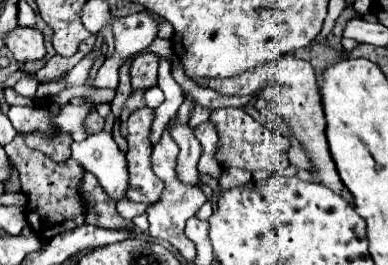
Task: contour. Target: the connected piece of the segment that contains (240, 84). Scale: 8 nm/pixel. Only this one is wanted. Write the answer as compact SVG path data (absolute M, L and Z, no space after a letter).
M285 54L281 60L275 60L271 64L265 64L261 68L257 68L257 70L245 72L243 76L235 76L235 78L229 78L229 80L209 80L207 84L209 84L209 88L213 88L213 90L217 90L217 92L221 92L225 96L255 94L261 88L279 86L279 96L275 98L275 102L279 104L279 114L293 128L293 140L297 140L305 148L307 156L315 164L313 176L319 178L333 192L341 194L351 204L351 194L347 192L347 188L339 180L339 174L335 172L335 164L333 164L331 154L329 154L329 148L327 148L325 120L323 120L323 104L319 100L319 88L317 88L317 82L315 82L315 72L313 72L313 68L311 68L309 62L297 60L293 54Z

